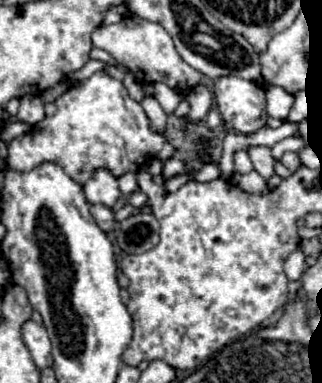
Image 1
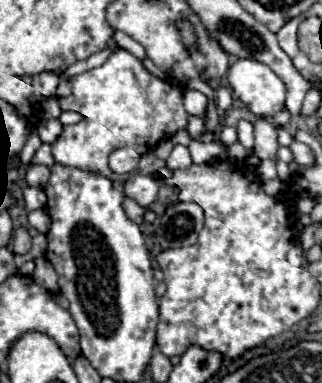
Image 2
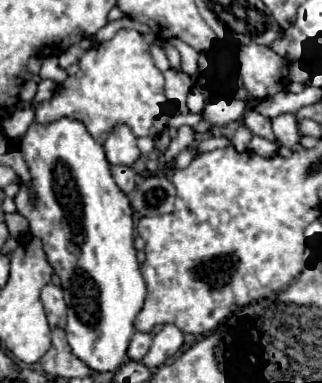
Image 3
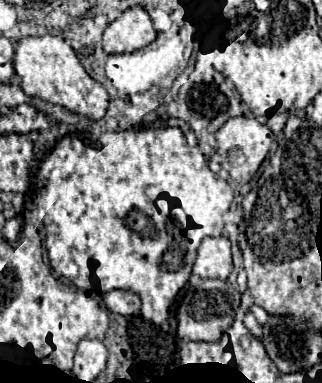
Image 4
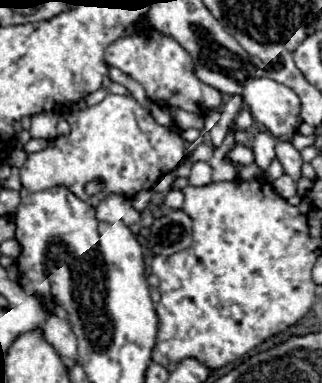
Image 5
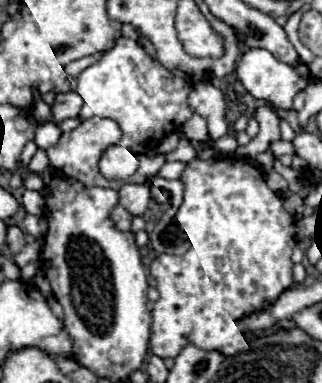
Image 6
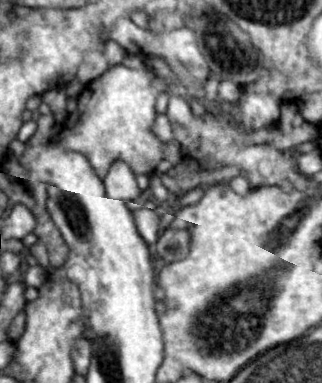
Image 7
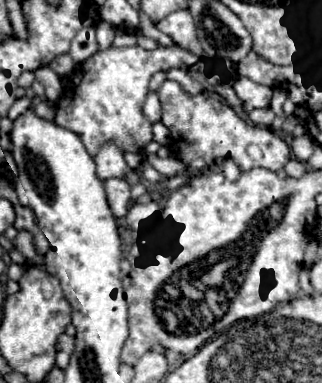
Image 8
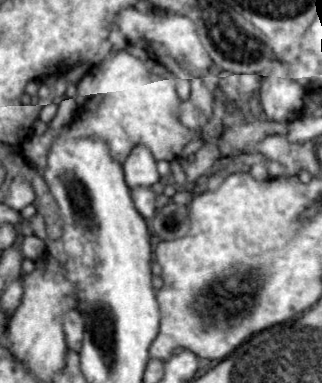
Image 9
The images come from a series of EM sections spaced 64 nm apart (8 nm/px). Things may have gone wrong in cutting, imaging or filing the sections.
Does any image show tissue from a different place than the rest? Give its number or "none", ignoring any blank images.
4

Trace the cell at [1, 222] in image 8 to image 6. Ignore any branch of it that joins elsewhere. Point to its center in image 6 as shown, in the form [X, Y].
[35, 204]

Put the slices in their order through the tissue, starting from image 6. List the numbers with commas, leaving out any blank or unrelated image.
6, 2, 5, 1, 3, 9, 7, 8

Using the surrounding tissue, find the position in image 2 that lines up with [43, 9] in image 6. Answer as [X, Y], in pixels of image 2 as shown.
[38, 15]

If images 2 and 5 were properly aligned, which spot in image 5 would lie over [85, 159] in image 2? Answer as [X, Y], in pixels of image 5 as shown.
[55, 185]

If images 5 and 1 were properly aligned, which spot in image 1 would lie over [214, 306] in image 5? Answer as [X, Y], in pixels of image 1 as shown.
[184, 304]

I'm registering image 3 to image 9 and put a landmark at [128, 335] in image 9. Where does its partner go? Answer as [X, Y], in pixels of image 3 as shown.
[112, 311]

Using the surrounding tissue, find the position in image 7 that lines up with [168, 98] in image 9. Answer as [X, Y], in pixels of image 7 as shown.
[146, 113]

